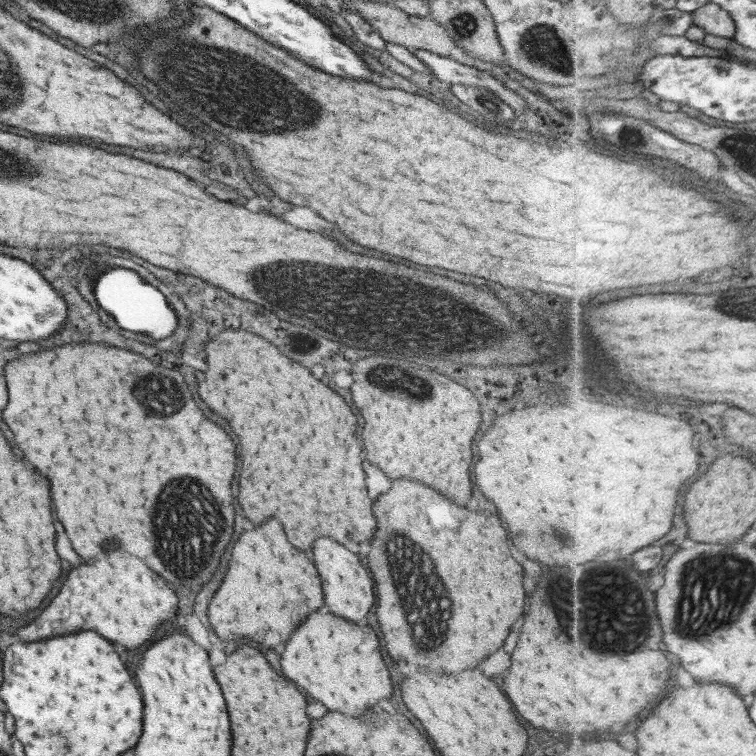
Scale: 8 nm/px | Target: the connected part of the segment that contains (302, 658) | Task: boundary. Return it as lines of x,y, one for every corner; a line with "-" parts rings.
310,614
310,618
298,626
298,632
290,636
280,664
284,674
306,688
314,700
322,702
328,710
348,716
362,716
392,694
392,680
384,666
376,632
332,614

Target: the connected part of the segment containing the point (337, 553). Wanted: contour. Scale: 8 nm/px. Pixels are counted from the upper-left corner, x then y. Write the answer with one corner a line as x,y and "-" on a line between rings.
332,538
316,540
312,554
314,554
314,564
322,578
326,604
332,610
332,614
342,616
352,622
362,620
368,614
368,610
372,608
375,600
372,578
368,576
366,568
360,564
360,558
356,554
352,554
350,550
346,550
344,546
340,546
338,542
334,542

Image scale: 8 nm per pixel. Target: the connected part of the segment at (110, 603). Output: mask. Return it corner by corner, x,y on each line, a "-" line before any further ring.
122,550
104,552
94,564
82,564
72,570
64,582
60,594
44,608
44,612
28,626
18,630
18,636
26,642
36,642
76,630
96,630
100,636
124,646
142,648
152,642
160,628
172,624
176,616
178,598
174,590
150,568
144,566
132,554

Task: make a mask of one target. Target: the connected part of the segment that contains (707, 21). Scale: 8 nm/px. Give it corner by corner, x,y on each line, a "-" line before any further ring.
711,1
697,10
694,15
695,25
702,27
707,34
734,39
738,34
735,18
724,10
720,3

